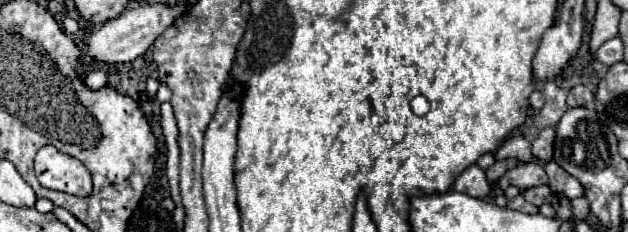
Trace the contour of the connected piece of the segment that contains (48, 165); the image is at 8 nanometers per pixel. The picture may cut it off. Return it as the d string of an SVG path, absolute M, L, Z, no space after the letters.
M43 146L37 152L35 172L41 186L51 190L87 196L93 188L89 170L77 158L61 152L55 146Z

